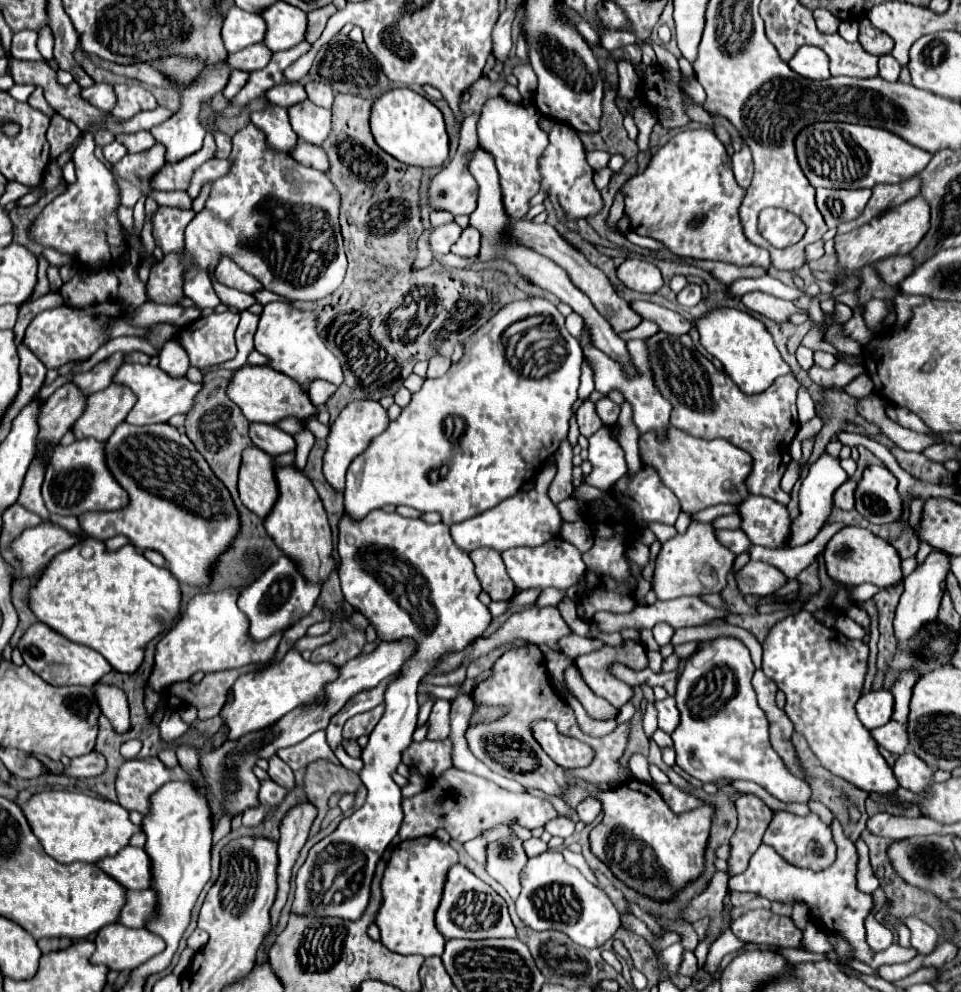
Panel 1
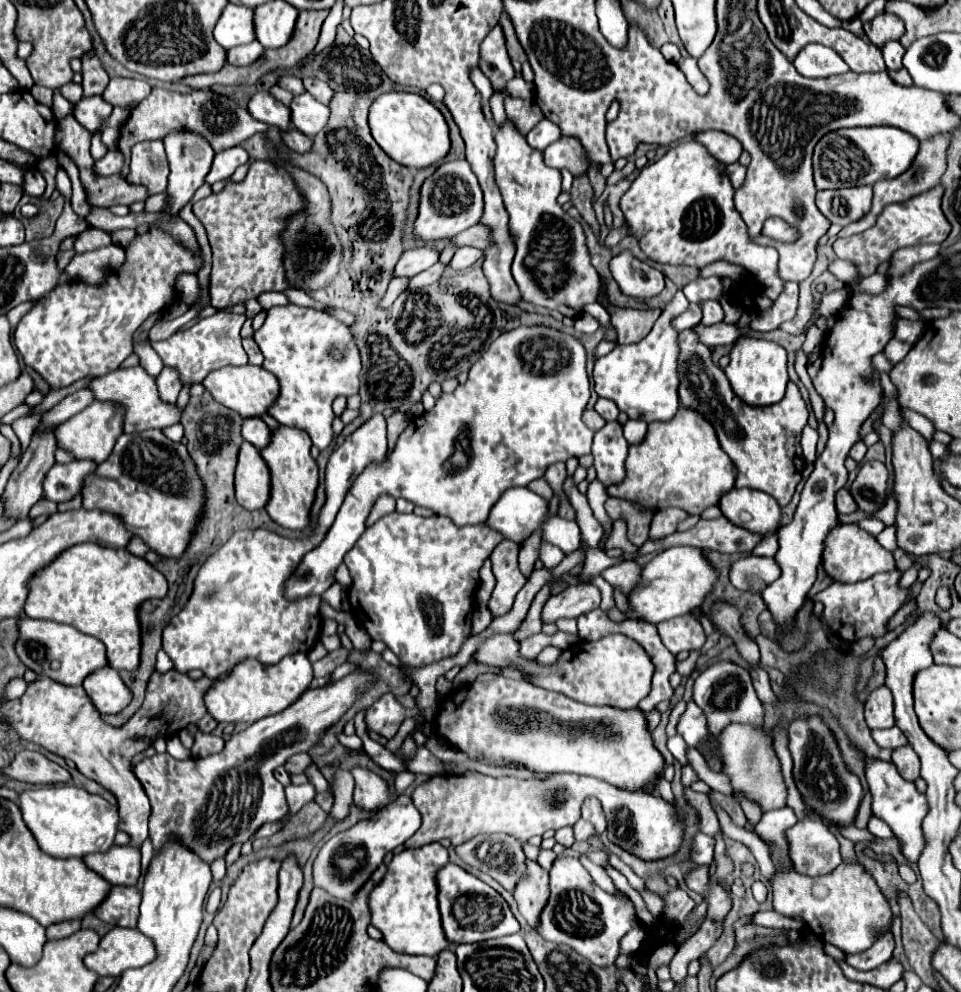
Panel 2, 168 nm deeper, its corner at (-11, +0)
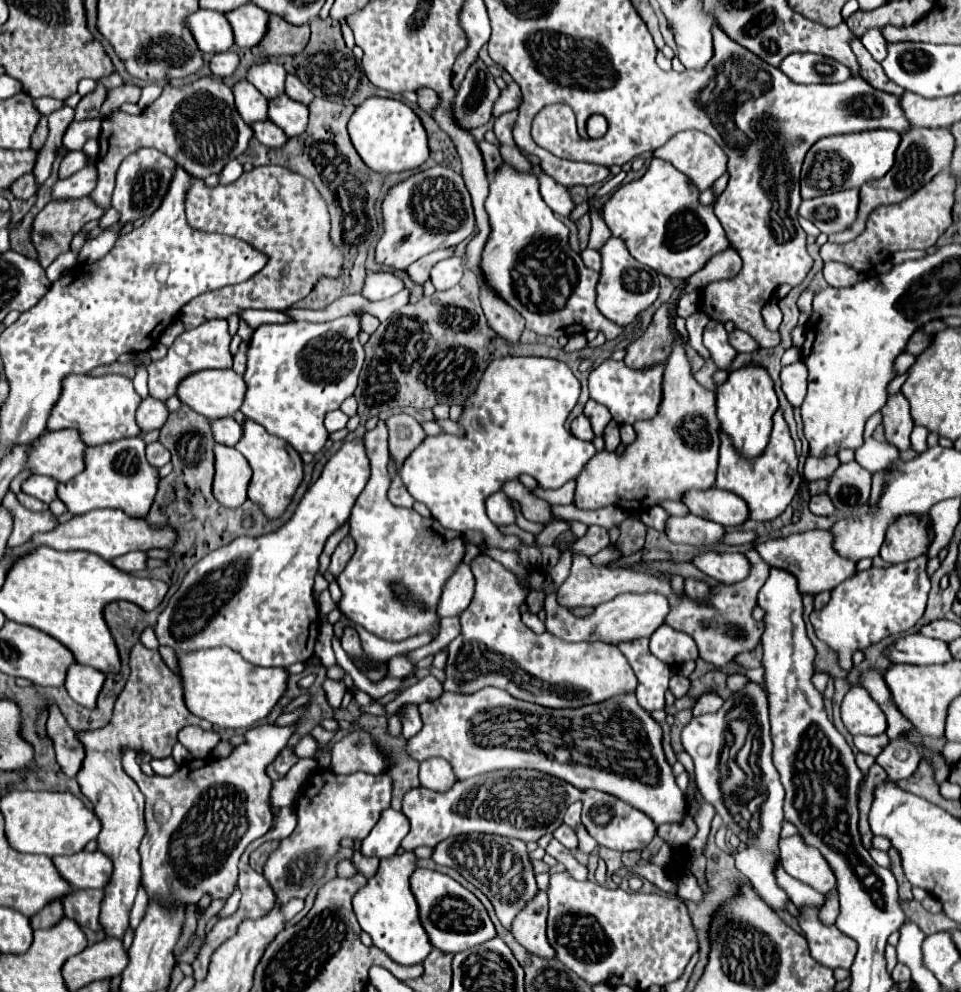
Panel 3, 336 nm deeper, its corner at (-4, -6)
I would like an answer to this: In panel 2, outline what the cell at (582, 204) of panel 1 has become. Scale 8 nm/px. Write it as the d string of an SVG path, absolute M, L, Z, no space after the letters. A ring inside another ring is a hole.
M560 136L544 150L544 160L548 166L566 168L572 176L586 176L588 172L588 154L576 136Z

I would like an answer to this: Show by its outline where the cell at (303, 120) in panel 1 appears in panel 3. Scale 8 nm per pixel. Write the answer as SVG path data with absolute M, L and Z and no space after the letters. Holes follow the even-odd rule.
M279 94L277 98L269 100L267 116L273 124L277 124L281 130L285 130L285 134L291 138L291 136L305 132L307 120L309 120L309 110L305 104L295 102L285 94Z

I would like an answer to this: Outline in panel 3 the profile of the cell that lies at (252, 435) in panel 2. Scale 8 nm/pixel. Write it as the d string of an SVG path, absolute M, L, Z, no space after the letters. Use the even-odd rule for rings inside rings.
M217 418L217 420L211 420L209 424L213 430L215 442L225 446L235 446L243 434L241 424L237 424L233 418Z

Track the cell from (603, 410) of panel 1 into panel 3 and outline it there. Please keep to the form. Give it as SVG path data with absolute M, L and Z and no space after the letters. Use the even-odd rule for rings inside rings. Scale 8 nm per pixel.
M589 400L589 402L585 404L583 414L591 420L591 426L593 426L595 436L601 436L603 430L605 430L605 426L607 426L609 420L611 420L611 412L609 412L605 406L597 404L595 400Z

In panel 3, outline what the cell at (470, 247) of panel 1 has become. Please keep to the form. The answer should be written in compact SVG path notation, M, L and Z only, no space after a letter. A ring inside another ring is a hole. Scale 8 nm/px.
M447 258L433 266L431 270L431 282L435 290L449 290L453 288L463 276L463 260L461 258Z

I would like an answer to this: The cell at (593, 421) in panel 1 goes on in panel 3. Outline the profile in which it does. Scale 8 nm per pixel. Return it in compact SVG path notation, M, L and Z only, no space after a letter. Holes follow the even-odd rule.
M583 414L577 416L577 418L571 422L571 432L573 432L573 436L577 436L577 438L581 438L581 440L593 440L593 430L591 430L589 418L585 418Z

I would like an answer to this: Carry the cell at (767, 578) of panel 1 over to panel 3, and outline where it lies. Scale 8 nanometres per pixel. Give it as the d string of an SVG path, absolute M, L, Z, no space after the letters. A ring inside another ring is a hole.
M707 550L697 554L691 560L693 566L697 566L703 574L731 584L731 582L739 582L749 574L749 562L743 554L739 552L717 552L717 550Z

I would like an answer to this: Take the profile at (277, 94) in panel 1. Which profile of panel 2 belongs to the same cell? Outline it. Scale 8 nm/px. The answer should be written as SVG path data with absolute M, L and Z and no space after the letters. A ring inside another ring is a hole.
M284 76L284 78L280 78L280 80L278 80L278 86L280 86L280 88L284 88L284 90L288 90L288 92L292 92L294 96L296 96L296 94L304 94L304 92L306 92L306 88L304 88L302 80L300 80L300 78L296 78L296 76Z

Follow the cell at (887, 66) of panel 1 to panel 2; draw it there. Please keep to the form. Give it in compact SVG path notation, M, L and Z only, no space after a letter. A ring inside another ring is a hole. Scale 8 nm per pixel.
M886 42L882 46L882 54L884 54L884 62L886 62L886 68L888 70L900 70L902 64L902 56L904 56L904 48L900 42Z

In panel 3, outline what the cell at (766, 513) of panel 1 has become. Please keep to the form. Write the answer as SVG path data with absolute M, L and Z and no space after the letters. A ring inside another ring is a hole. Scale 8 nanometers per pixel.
M711 488L711 490L687 490L683 504L691 514L705 520L713 520L721 526L739 526L747 520L749 510L745 502L731 492Z

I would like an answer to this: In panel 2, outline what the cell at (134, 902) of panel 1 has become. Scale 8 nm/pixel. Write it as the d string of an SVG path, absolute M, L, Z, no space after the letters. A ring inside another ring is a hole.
M112 886L112 892L94 914L112 926L136 928L140 896L142 892L134 886Z

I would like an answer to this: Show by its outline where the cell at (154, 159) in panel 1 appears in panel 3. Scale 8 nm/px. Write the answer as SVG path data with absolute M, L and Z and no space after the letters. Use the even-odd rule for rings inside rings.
M81 198L81 200L57 200L57 202L49 202L33 220L31 224L31 242L37 250L37 262L41 262L43 268L47 268L61 252L69 250L69 244L73 240L73 236L91 220L101 218L105 212L101 208L95 206L95 202L91 202L91 198Z

